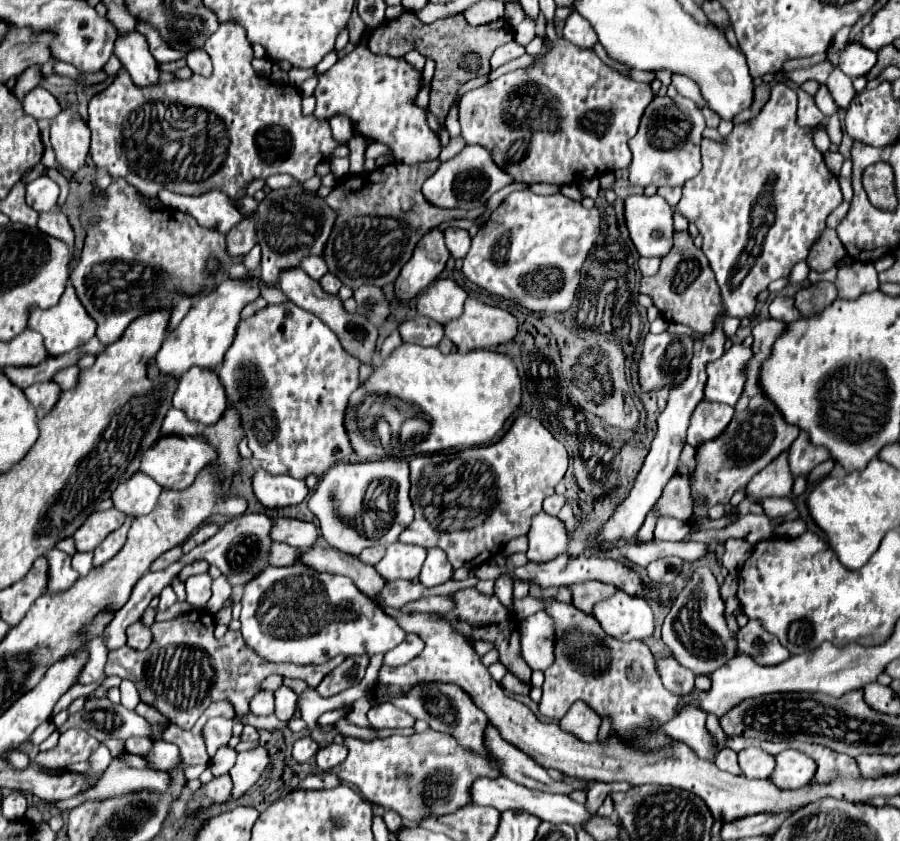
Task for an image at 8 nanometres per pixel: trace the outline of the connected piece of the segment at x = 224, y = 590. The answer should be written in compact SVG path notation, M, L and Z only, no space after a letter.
M220 575L218 579L214 579L214 585L212 585L212 597L206 605L206 609L210 613L216 613L220 611L220 607L224 605L224 601L232 595L232 585L228 583L228 579L224 579L224 575Z

